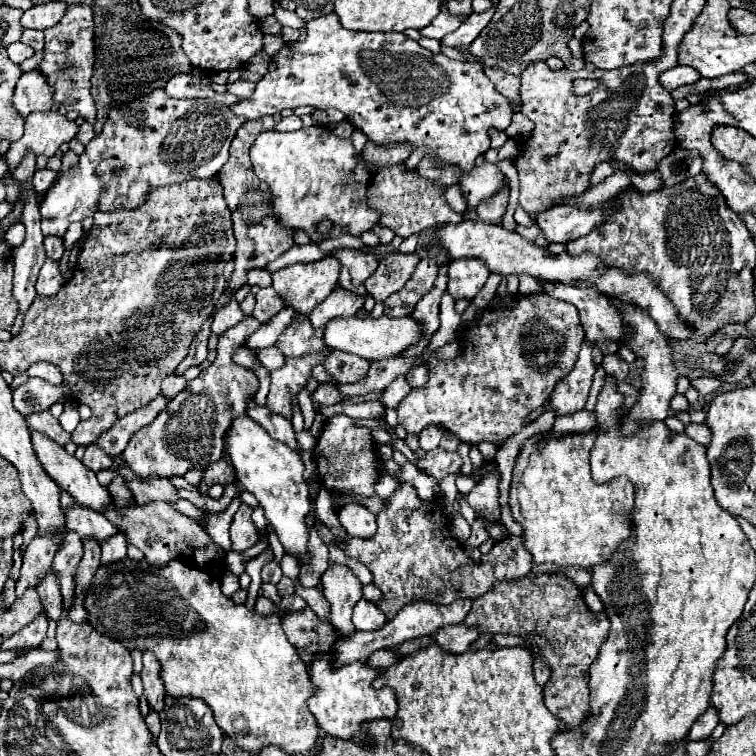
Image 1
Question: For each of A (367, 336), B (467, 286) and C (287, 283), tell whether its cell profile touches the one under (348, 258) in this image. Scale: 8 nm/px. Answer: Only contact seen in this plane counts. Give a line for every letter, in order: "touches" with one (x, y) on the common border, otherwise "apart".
A: apart
B: apart
C: touches (338, 260)

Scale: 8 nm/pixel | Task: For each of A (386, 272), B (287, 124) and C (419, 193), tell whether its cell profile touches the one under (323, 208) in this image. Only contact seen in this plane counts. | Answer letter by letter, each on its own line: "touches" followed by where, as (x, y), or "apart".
A: apart
B: touches (287, 131)
C: touches (368, 200)

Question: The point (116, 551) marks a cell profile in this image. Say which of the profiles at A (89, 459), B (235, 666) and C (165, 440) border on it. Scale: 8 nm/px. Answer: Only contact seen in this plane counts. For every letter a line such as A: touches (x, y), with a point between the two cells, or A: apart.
A: apart
B: touches (113, 562)
C: apart

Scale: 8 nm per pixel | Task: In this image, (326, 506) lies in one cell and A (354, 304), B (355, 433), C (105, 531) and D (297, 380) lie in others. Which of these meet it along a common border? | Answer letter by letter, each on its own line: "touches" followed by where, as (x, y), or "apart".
A: apart
B: touches (328, 491)
C: apart
D: apart

